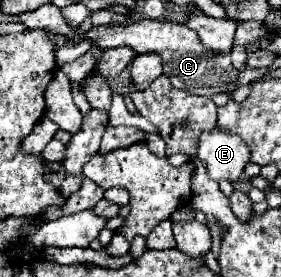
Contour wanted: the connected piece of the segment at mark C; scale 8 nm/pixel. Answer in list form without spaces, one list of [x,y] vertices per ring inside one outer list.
[[[140,20],[130,26],[94,26],[84,38],[96,40],[96,46],[108,50],[112,46],[128,46],[136,54],[156,54],[162,58],[164,74],[176,88],[184,88],[192,94],[212,96],[216,92],[232,94],[236,88],[238,70],[232,66],[228,54],[212,54],[198,44],[196,32],[178,22],[160,22],[160,20]]]

